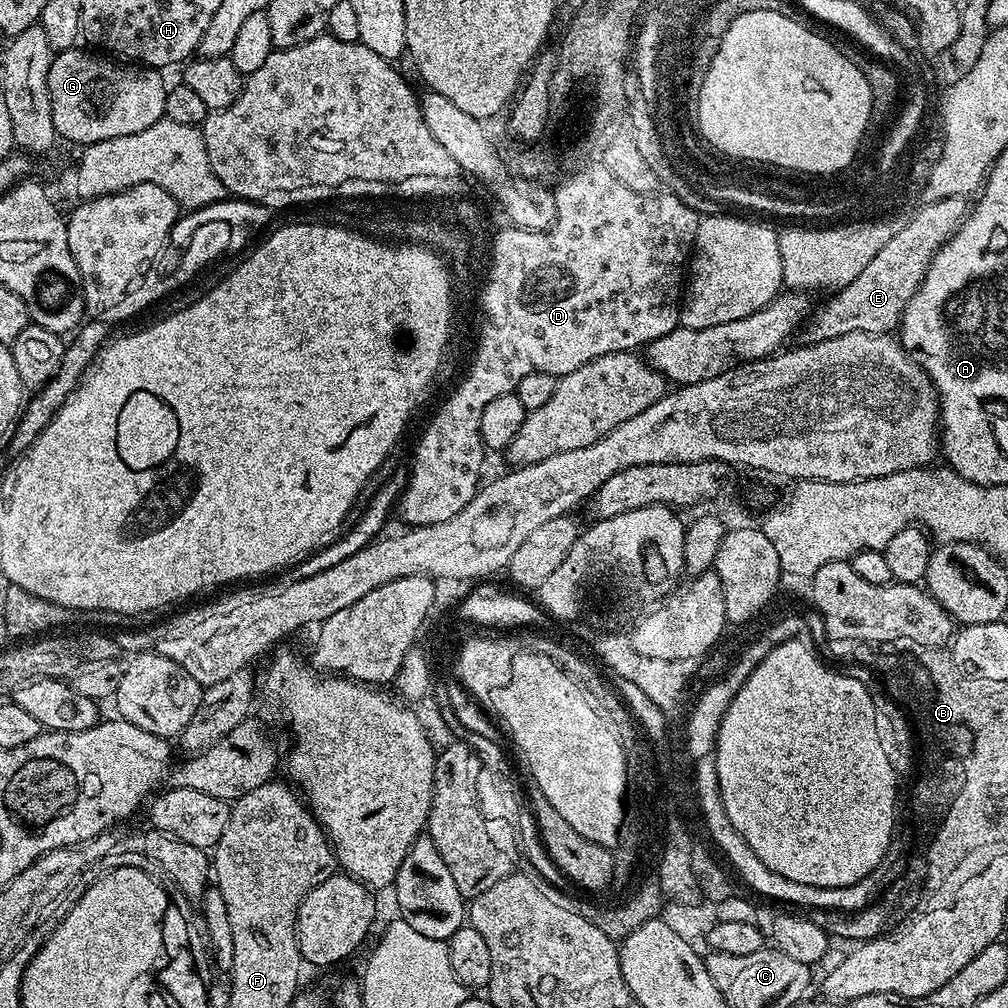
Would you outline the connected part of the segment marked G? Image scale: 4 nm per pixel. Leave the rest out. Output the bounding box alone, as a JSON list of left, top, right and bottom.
[48,46,169,146]

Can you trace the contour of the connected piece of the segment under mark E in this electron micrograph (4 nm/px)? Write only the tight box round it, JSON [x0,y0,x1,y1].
[798,196,966,344]

